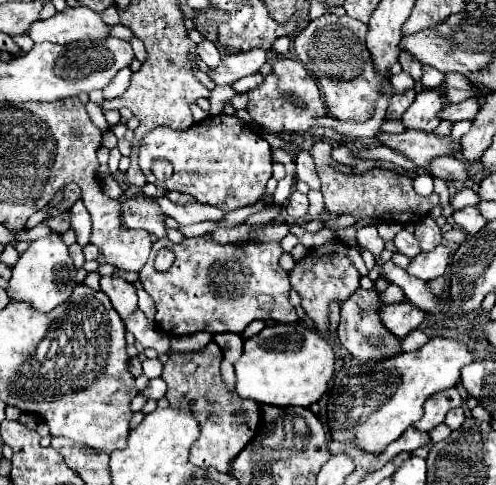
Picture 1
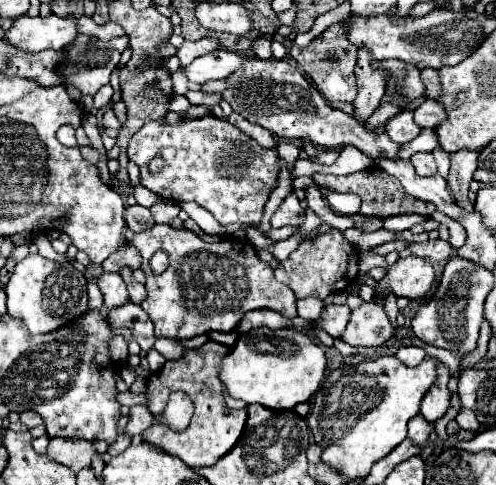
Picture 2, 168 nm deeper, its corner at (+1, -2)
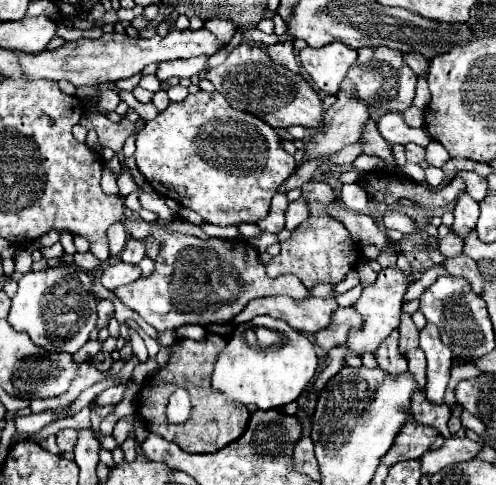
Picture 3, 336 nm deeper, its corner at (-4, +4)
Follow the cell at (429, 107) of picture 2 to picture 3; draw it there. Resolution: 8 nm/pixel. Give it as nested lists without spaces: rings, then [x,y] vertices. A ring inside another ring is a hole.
[[[412,106],[412,108],[408,108],[408,110],[404,112],[404,120],[406,120],[410,126],[424,126],[424,110]]]

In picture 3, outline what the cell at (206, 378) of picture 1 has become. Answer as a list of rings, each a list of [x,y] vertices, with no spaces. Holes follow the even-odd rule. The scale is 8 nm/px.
[[[208,334],[206,340],[176,340],[174,342],[174,348],[172,348],[172,356],[168,360],[168,364],[164,368],[160,368],[152,378],[148,378],[138,394],[138,410],[140,414],[146,418],[146,428],[150,432],[158,432],[162,438],[170,440],[170,442],[176,442],[184,452],[190,452],[190,454],[208,454],[208,452],[216,452],[220,448],[224,448],[226,444],[234,442],[244,430],[246,430],[246,424],[248,424],[248,418],[250,418],[250,412],[246,406],[242,404],[228,404],[224,400],[224,396],[220,396],[220,392],[216,392],[210,384],[210,374],[212,374],[212,368],[214,368],[214,362],[216,362],[216,356],[224,350],[224,346],[228,344],[228,340],[224,336],[218,336],[218,334]],[[178,386],[184,386],[190,390],[190,396],[192,396],[192,416],[188,422],[184,422],[182,426],[172,426],[166,422],[166,404],[168,404],[168,398],[170,394],[178,388]]]

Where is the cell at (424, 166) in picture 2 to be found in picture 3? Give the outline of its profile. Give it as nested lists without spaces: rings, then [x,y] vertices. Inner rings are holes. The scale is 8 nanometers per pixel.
[[[406,144],[406,158],[408,158],[408,162],[420,164],[426,160],[426,148],[422,148],[418,144]]]

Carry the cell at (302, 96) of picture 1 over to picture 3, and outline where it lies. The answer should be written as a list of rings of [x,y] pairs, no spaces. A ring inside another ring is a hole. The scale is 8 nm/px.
[[[240,44],[224,60],[224,64],[206,70],[206,78],[216,86],[216,90],[228,100],[232,108],[254,114],[276,130],[286,130],[296,124],[314,130],[324,128],[324,106],[320,94],[302,78],[302,74],[272,62],[260,46]]]

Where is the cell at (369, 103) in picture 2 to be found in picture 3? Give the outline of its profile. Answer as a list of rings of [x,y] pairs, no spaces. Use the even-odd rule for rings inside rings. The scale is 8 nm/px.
[[[346,78],[342,82],[336,98],[336,104],[324,114],[324,134],[314,134],[306,144],[308,158],[320,158],[338,152],[346,144],[358,142],[364,132],[364,124],[370,118],[370,106],[356,96],[352,80]]]

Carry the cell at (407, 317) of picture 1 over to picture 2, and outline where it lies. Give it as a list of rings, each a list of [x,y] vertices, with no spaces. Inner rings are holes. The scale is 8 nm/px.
[[[369,302],[351,310],[349,324],[345,332],[339,336],[339,340],[351,346],[369,348],[369,346],[381,346],[393,336],[395,330],[389,324],[383,306],[377,302]]]

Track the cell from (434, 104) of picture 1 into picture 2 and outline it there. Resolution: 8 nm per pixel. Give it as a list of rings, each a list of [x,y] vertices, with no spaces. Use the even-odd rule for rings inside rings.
[[[403,110],[401,114],[397,114],[395,118],[391,118],[385,124],[385,134],[395,144],[407,144],[407,142],[411,142],[419,132],[421,132],[421,128],[413,122],[413,112],[411,110]]]

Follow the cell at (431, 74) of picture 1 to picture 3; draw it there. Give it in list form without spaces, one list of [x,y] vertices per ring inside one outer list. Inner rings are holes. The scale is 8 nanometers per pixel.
[[[386,46],[380,48],[360,48],[358,50],[358,60],[350,68],[348,78],[352,78],[354,88],[362,100],[368,100],[370,108],[376,110],[378,114],[384,112],[404,112],[410,108],[414,100],[414,90],[416,90],[416,74],[412,68],[404,64],[402,52],[390,50]]]

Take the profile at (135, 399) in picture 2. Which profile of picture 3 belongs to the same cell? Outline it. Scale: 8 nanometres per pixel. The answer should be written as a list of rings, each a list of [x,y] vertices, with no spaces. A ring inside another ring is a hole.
[[[118,384],[118,386],[110,386],[108,390],[104,390],[98,398],[96,398],[96,402],[100,404],[100,406],[106,406],[106,404],[118,404],[122,398],[124,398],[124,384]]]

